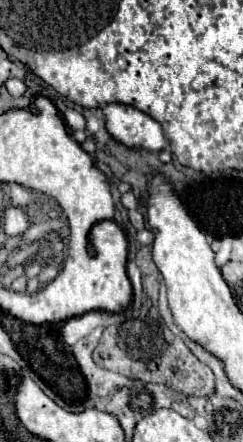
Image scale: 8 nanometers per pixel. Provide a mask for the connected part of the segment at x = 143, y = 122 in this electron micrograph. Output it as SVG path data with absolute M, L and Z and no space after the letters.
M114 102L102 106L102 112L108 134L126 148L160 152L166 146L162 126L134 106Z

